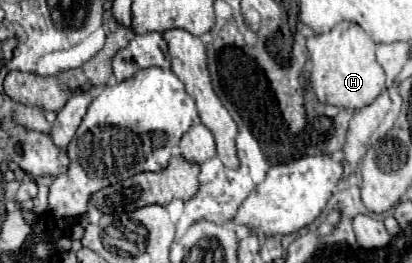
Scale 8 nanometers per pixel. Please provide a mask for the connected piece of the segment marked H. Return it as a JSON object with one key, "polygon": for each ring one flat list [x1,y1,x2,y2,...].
{"polygon":[[341,21,337,25,345,27,333,27,329,33,311,35,307,39,311,57,311,87,321,103,355,111,369,105,385,89,385,73,375,59,377,45,373,39,357,23]]}

